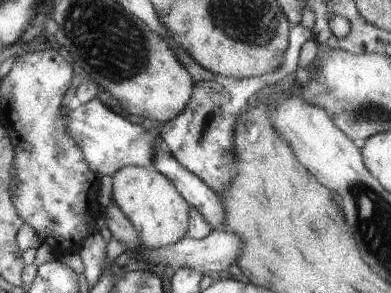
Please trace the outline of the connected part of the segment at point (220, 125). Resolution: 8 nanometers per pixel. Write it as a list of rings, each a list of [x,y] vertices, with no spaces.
[[[300,24],[291,27],[287,36],[287,49],[283,61],[275,71],[235,79],[229,76],[211,75],[210,80],[194,82],[191,99],[186,108],[160,128],[158,137],[169,148],[169,153],[187,171],[196,175],[211,191],[220,194],[234,178],[234,123],[255,96],[255,93],[269,84],[274,84],[297,68],[299,50],[308,39],[313,38],[309,28]]]

